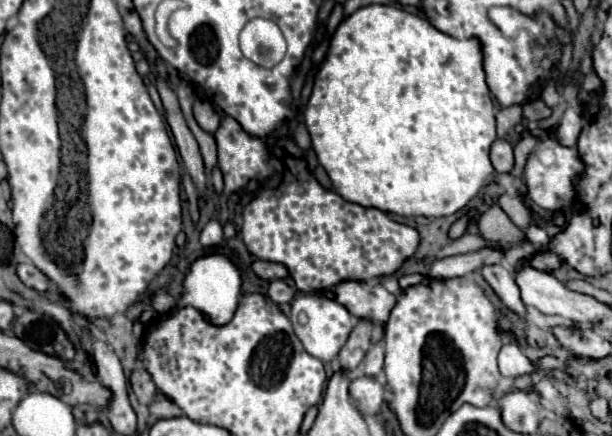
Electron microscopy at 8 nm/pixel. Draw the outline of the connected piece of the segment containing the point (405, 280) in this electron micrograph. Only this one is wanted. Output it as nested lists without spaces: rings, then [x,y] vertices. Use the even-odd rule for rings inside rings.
[[[418,273],[411,275],[403,275],[398,279],[398,284],[401,289],[406,289],[409,286],[413,286],[423,282],[428,282],[427,276]]]

